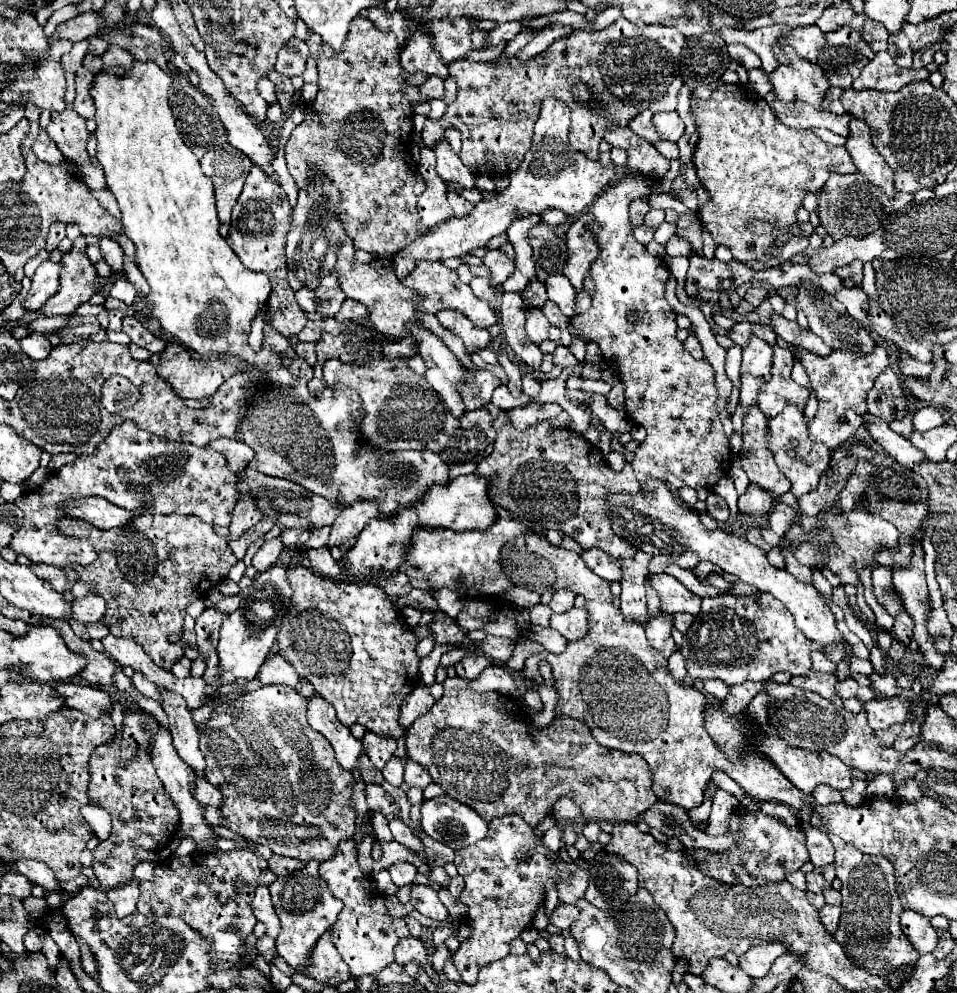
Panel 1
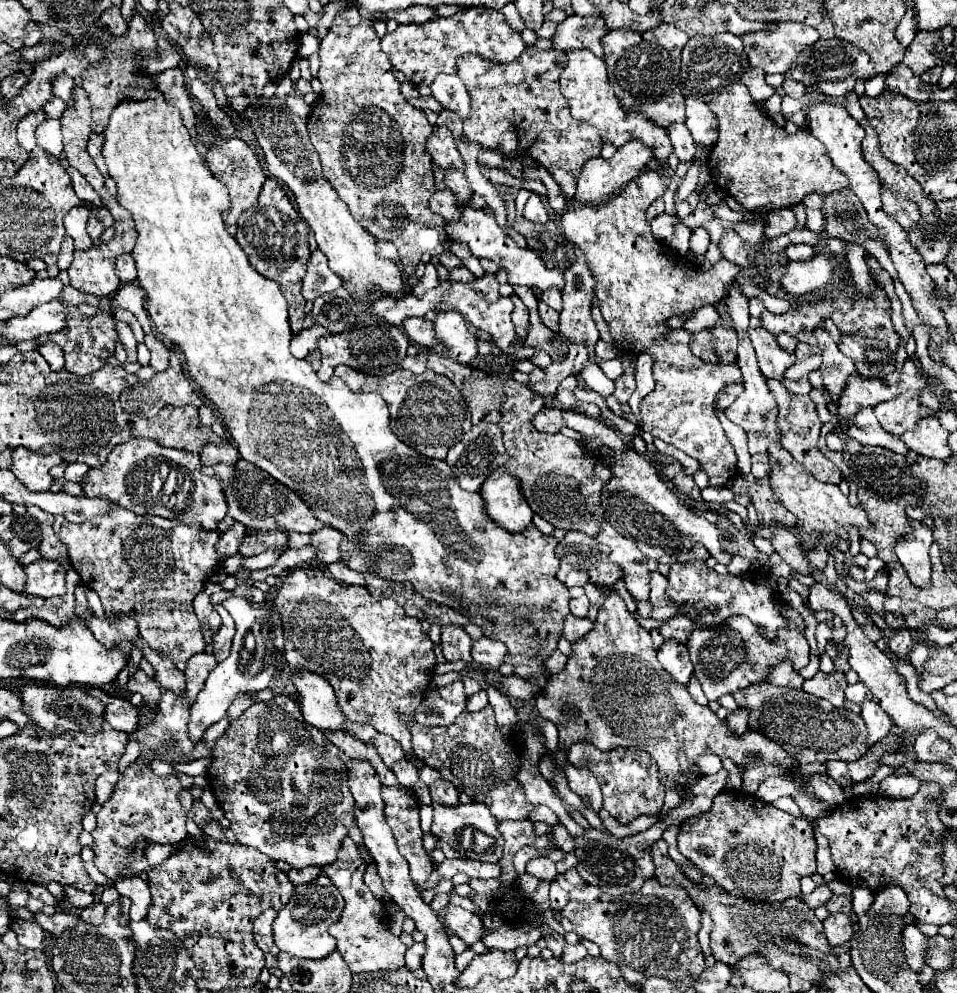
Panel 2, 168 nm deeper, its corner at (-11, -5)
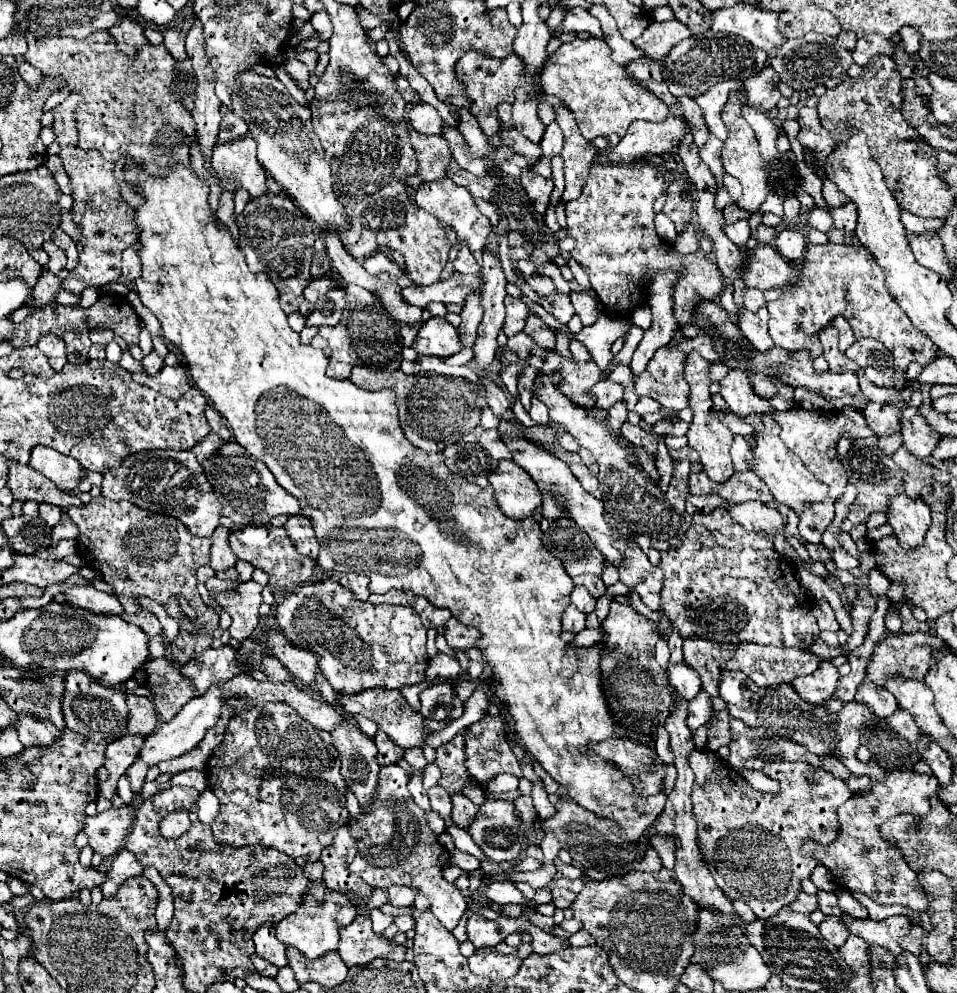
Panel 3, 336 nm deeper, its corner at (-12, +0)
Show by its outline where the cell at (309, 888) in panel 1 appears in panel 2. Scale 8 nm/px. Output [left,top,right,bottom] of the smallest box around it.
[272,875,344,959]

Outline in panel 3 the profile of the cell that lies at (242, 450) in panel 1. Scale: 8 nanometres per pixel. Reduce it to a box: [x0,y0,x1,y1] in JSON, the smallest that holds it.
[193,432,225,462]

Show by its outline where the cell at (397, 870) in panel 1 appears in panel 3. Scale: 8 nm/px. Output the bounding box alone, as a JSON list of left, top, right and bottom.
[349,766,467,930]

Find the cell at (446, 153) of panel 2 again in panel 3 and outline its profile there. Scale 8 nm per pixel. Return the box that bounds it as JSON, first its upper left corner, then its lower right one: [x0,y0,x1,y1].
[411,104,443,136]

